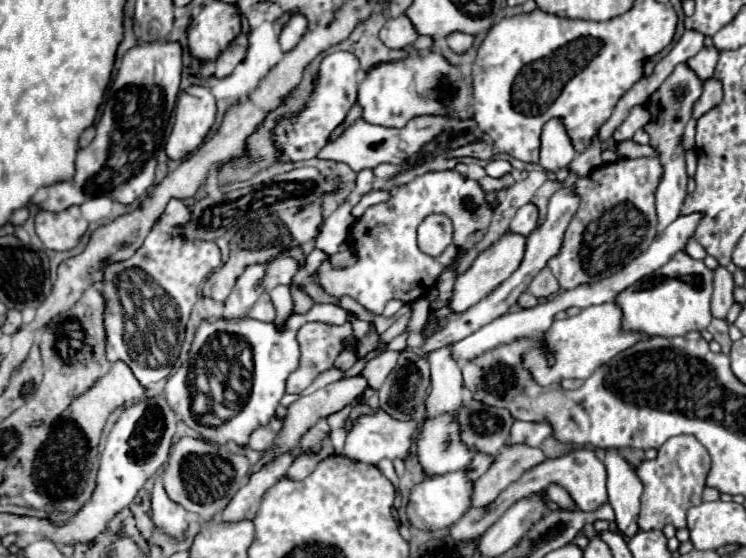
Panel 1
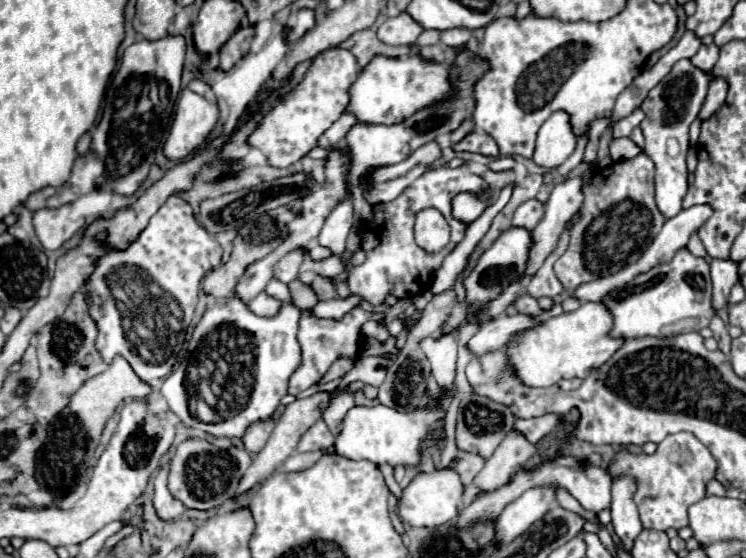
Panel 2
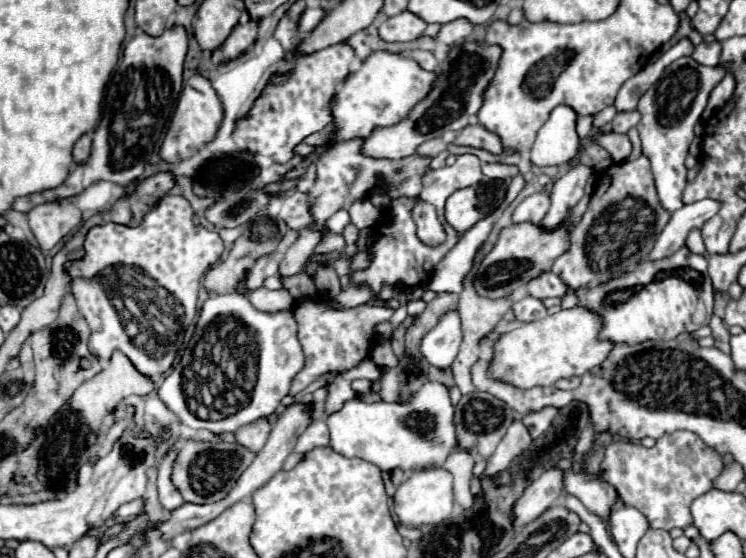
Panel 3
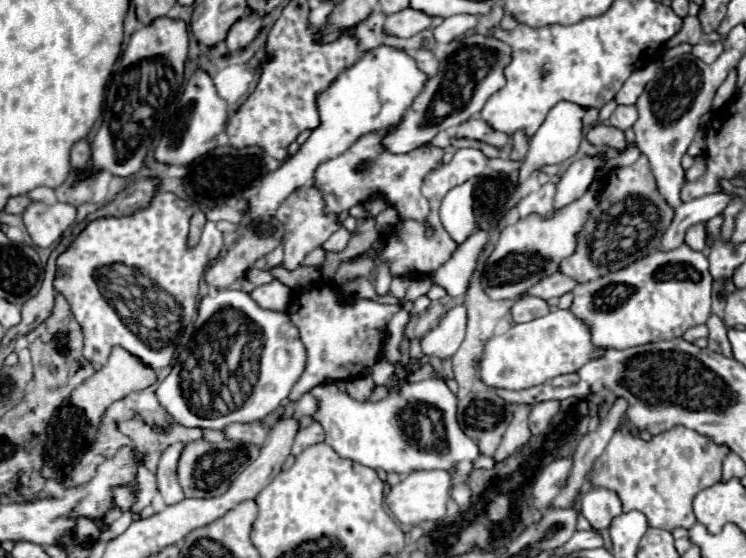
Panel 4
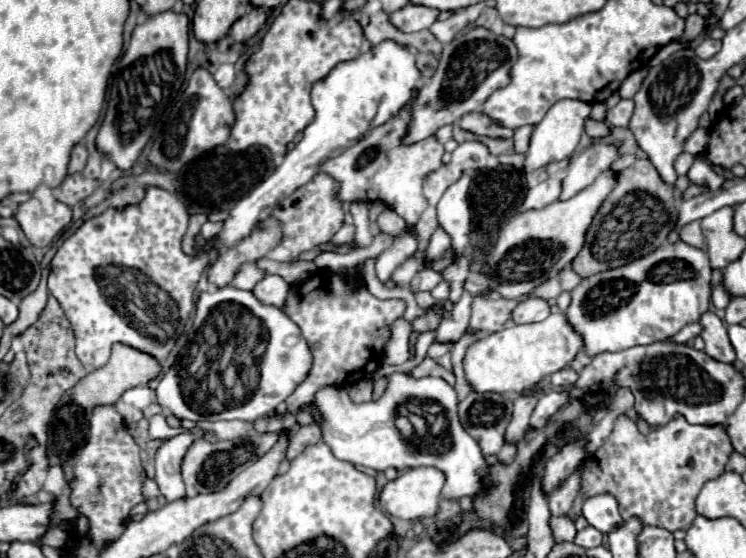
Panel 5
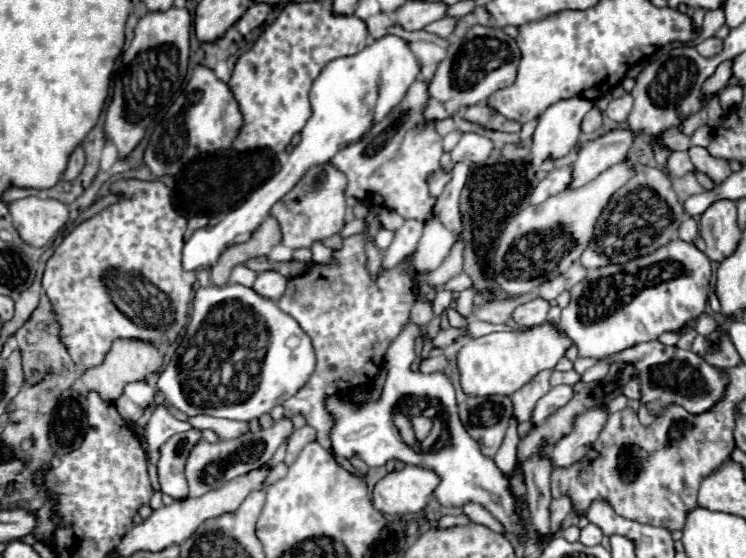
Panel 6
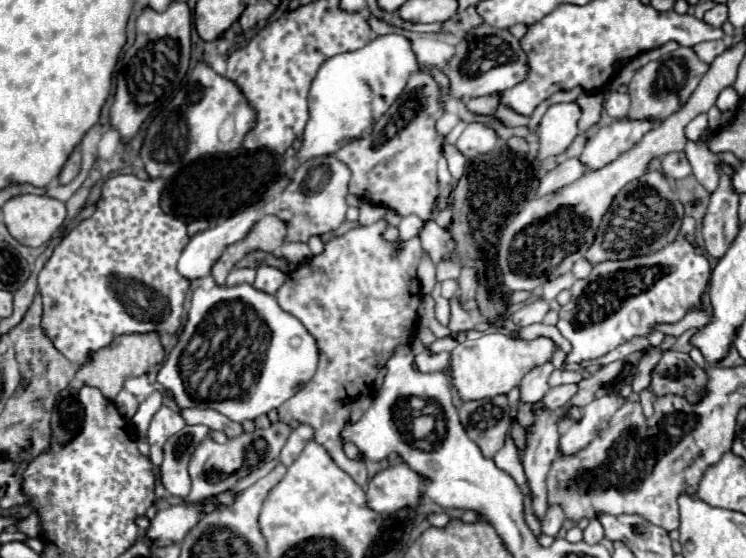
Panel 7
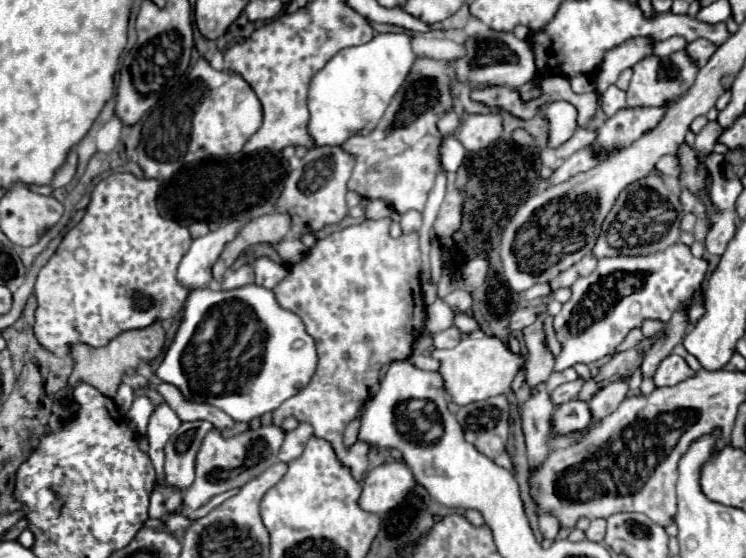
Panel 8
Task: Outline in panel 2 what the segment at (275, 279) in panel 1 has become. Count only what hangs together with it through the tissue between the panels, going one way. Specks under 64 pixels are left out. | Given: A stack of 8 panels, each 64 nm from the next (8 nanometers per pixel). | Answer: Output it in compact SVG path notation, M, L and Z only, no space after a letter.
M296 248L296 250L292 250L292 252L288 252L276 266L274 266L274 276L278 278L278 280L282 280L282 282L290 282L290 280L294 280L294 278L298 278L298 268L300 268L300 264L302 264L302 260L304 260L304 248Z

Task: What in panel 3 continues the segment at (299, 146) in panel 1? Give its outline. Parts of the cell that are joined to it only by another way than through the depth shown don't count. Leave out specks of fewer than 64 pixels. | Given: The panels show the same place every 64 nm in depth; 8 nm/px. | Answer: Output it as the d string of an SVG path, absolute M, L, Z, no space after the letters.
M288 14L278 22L276 30L274 30L274 38L282 44L284 48L284 58L288 62L292 62L292 70L286 74L272 74L266 88L262 90L262 94L254 100L252 108L248 110L246 116L242 116L240 120L236 120L234 130L232 130L232 138L238 144L240 150L250 150L250 152L258 152L264 156L270 156L274 162L284 164L294 156L294 146L300 144L308 134L320 132L322 128L326 128L332 122L332 112L330 112L330 98L336 94L336 86L342 84L346 80L346 76L350 74L352 62L354 62L354 50L352 46L348 46L346 42L328 46L320 52L312 52L312 54L300 54L298 52L298 20L288 18Z

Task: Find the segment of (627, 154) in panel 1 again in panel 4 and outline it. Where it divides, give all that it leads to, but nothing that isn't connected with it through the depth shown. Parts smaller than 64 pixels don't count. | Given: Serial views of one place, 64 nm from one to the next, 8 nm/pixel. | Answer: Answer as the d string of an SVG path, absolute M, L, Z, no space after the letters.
M596 124L586 132L586 138L590 140L590 144L594 146L612 146L612 148L626 148L626 138L624 132L606 126L606 124Z

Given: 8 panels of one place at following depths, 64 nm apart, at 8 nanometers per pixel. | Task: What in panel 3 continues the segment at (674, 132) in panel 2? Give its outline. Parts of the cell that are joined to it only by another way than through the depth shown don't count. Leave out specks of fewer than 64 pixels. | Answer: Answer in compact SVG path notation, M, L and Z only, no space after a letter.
M690 56L674 60L666 70L664 76L652 84L644 96L638 100L638 112L642 114L638 128L640 142L642 142L642 154L652 164L652 174L656 180L656 190L662 206L668 212L678 210L682 202L682 190L686 186L686 166L684 158L688 154L688 146L694 140L694 126L698 124L710 92L716 88L716 84L726 76L726 68L720 68L720 64L708 68L702 64L696 64Z

